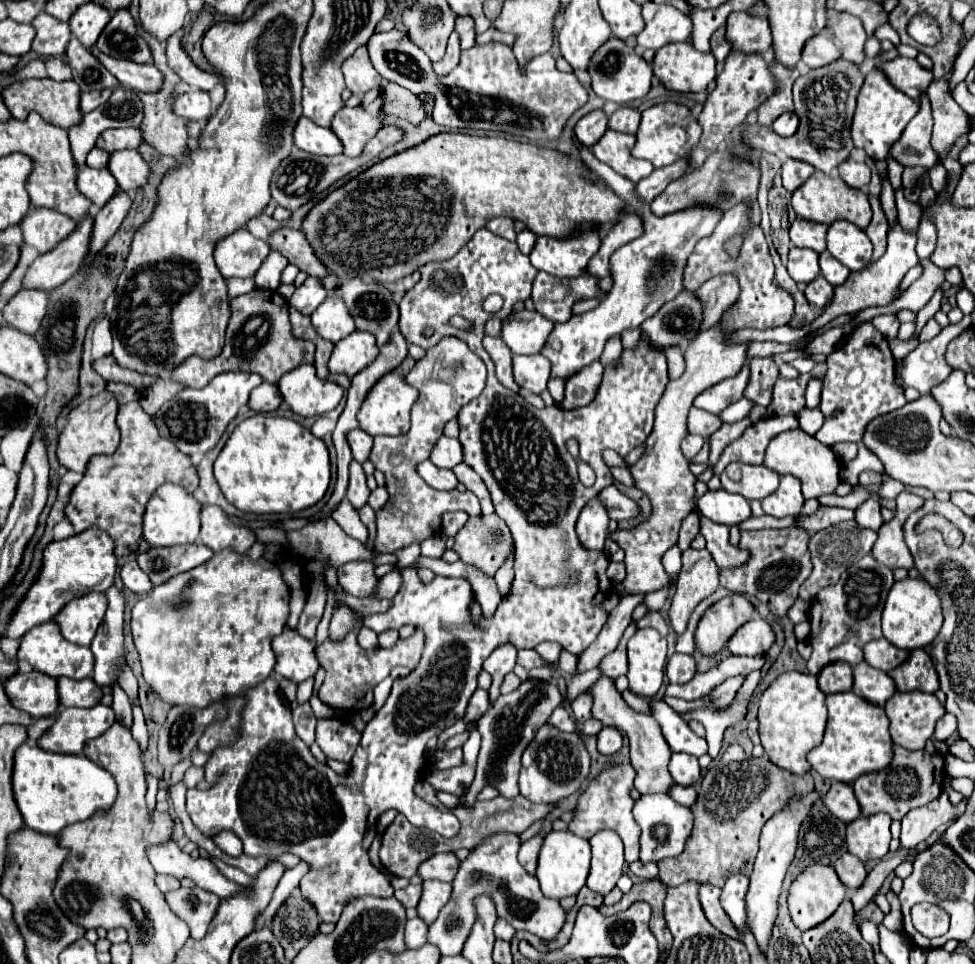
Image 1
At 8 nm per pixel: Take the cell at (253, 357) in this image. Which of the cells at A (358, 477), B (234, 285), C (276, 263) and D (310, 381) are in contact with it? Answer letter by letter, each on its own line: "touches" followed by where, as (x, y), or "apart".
A: apart
B: touches (243, 294)
C: touches (266, 289)
D: touches (293, 369)

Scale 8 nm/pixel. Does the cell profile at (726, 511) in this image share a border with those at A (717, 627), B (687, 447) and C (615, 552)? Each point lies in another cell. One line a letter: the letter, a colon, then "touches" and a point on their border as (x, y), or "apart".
A: apart
B: apart
C: apart

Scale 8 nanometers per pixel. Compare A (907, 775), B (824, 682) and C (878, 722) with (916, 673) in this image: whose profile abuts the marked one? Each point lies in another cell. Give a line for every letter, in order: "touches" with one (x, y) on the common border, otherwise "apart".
A: apart
B: apart
C: apart

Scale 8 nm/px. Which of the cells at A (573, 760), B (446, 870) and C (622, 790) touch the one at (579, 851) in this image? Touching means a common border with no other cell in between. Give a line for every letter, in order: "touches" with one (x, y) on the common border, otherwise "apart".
A: apart
B: apart
C: touches (578, 834)

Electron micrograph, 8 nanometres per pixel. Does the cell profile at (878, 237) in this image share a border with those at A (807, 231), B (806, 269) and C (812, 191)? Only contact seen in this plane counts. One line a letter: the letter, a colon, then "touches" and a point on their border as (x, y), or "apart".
A: apart
B: apart
C: touches (871, 210)

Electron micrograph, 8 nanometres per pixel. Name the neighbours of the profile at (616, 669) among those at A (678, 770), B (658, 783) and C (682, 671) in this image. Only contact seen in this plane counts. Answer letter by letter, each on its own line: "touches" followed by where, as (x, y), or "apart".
A: apart
B: touches (608, 678)
C: apart

